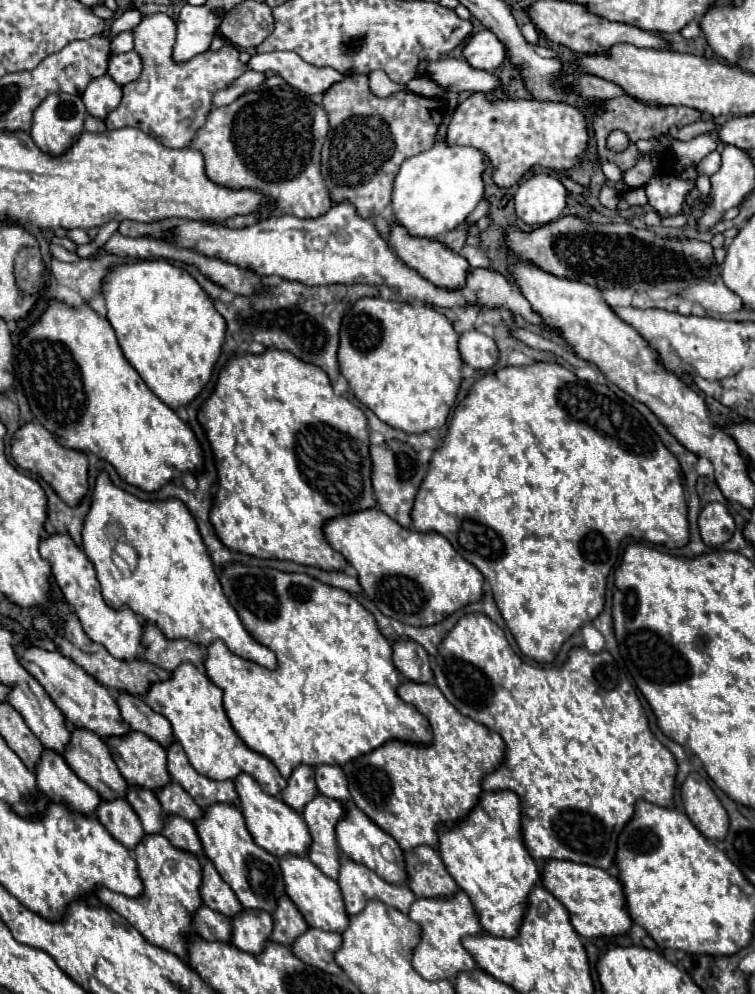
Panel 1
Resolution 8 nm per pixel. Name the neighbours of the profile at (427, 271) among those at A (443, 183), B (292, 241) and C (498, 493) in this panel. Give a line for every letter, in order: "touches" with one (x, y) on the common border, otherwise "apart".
A: touches (413, 235)
B: touches (424, 277)
C: apart

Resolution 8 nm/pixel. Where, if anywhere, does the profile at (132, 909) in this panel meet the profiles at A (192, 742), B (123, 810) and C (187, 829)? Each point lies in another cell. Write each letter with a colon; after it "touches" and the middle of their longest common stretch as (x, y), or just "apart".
A: apart
B: touches (138, 843)
C: touches (178, 848)

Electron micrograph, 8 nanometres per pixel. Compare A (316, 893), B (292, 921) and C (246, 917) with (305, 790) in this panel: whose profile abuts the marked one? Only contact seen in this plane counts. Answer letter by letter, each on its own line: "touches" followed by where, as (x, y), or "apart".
A: apart
B: apart
C: apart

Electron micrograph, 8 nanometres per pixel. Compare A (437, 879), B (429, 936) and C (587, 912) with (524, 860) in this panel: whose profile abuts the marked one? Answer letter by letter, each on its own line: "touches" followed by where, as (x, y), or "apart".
A: touches (446, 869)
B: touches (474, 907)
C: touches (540, 874)

